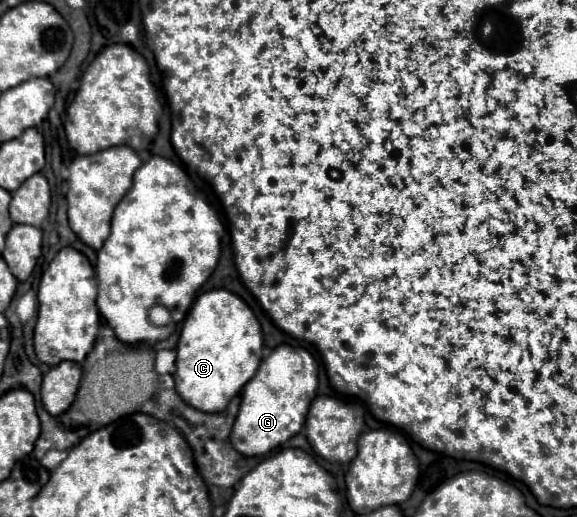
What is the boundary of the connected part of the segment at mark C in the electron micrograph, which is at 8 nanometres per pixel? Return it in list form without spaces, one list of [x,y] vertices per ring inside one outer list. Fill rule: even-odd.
[[[225,289],[203,293],[197,297],[181,327],[175,389],[187,405],[199,411],[219,413],[255,375],[261,363],[261,349],[261,325],[243,299]]]

